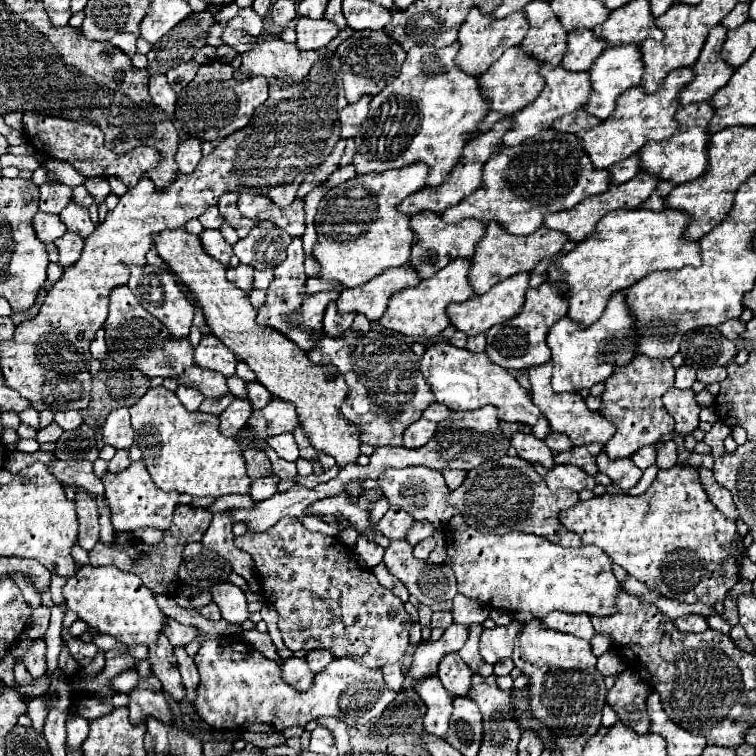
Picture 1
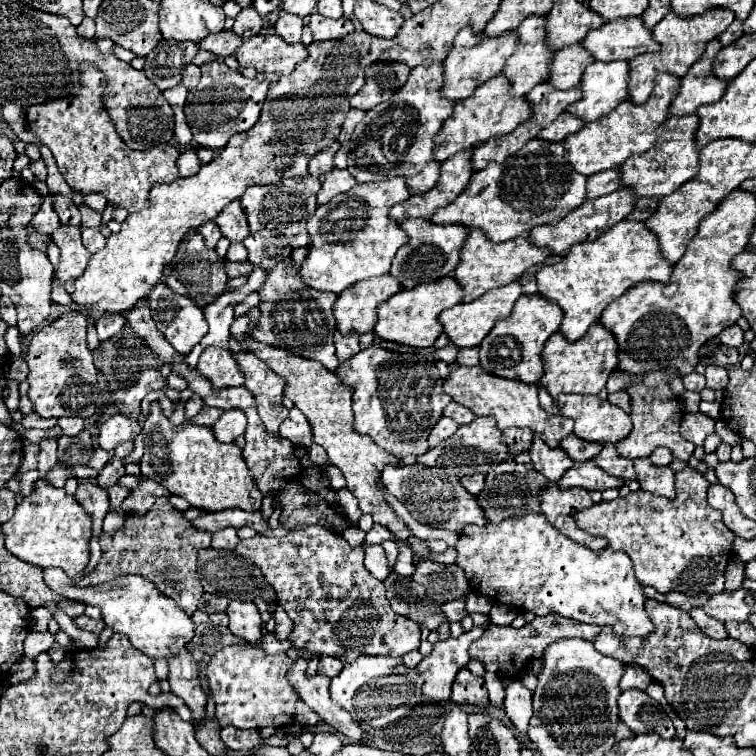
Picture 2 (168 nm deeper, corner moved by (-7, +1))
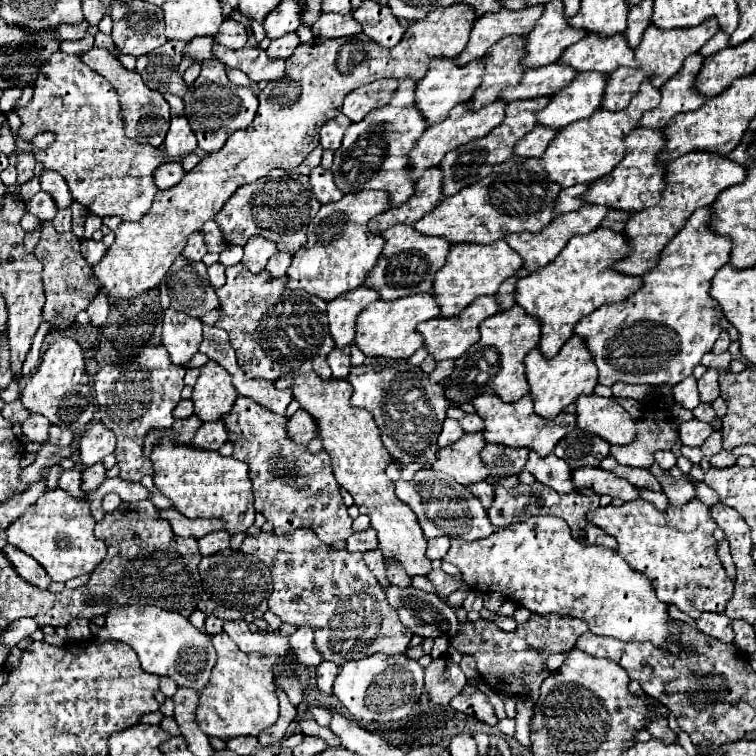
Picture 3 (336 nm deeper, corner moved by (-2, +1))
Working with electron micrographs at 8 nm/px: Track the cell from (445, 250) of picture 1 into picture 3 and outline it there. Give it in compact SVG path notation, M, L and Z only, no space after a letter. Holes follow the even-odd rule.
M397 224L381 236L385 236L387 244L379 258L379 264L371 270L371 276L367 276L365 284L379 290L383 300L397 300L419 292L431 292L435 274L445 266L451 244L447 244L447 240L441 240L441 236L423 236L413 226L405 224Z

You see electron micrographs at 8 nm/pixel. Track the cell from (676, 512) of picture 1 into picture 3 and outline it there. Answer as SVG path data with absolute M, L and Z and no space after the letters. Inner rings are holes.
M637 498L621 506L599 506L587 514L587 520L617 540L617 552L633 570L653 582L661 602L675 604L691 618L699 618L703 612L725 610L733 596L733 580L729 580L717 558L717 540L713 538L717 524L709 514L709 506L699 498L665 512Z

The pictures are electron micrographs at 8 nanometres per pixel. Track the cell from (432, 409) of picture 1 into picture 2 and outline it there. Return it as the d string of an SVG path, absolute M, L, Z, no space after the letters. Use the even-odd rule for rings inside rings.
M450 402L450 404L446 406L444 416L456 420L458 424L470 424L470 422L476 418L476 414L474 414L470 408L464 408L464 406L456 404L456 402Z

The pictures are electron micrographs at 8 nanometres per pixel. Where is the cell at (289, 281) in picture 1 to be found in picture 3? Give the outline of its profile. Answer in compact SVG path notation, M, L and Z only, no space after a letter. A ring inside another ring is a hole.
M241 264L227 268L227 282L217 290L219 296L219 308L221 318L215 322L215 326L223 328L229 334L231 346L237 352L237 362L247 374L247 378L265 378L265 380L277 380L283 374L307 374L315 372L321 378L331 378L331 368L327 364L327 354L335 348L333 338L329 334L329 320L327 320L327 302L319 298L299 298L299 292L289 290L287 278L275 278L265 270L259 274L251 274Z

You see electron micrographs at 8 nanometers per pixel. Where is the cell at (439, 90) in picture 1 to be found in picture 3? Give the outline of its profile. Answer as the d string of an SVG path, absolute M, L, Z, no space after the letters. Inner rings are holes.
M401 80L389 104L377 108L375 112L369 112L361 122L349 126L331 166L335 182L343 194L359 192L365 188L379 188L389 192L391 206L405 204L413 196L415 180L411 178L409 152L429 124L415 104L415 86L417 80Z

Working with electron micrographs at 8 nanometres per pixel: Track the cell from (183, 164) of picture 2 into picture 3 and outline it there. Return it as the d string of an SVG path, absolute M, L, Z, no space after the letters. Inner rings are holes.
M167 162L159 168L159 172L155 172L155 184L159 184L159 190L167 190L175 186L183 176L185 176L185 170L181 162Z

